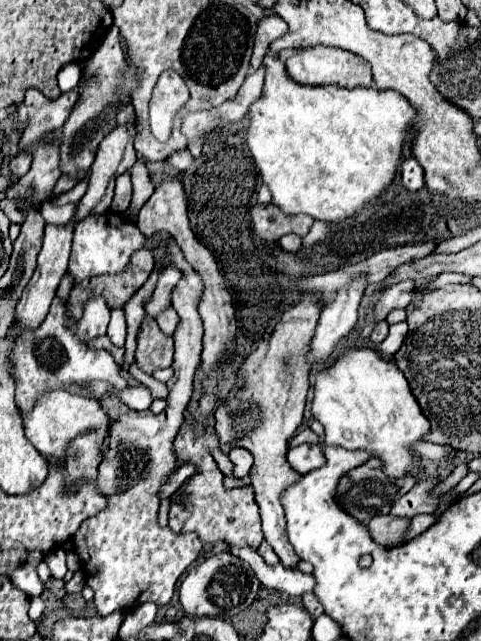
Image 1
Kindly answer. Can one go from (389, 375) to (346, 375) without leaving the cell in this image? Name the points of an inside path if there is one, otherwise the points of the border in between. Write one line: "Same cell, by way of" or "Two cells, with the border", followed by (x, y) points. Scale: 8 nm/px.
Same cell, by way of (352, 384)

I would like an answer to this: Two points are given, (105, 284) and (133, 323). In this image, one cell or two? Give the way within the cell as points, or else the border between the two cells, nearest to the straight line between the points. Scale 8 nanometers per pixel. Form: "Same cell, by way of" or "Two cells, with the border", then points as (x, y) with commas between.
Two cells, with the border (122, 309), (127, 304), (127, 301), (147, 282), (147, 279), (149, 279), (151, 273), (155, 269), (157, 269)

